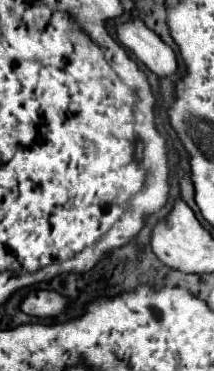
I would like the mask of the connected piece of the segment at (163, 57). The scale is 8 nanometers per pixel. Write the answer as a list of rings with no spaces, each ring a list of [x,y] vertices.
[[[140,19],[118,23],[116,35],[124,47],[128,47],[152,73],[160,77],[172,77],[178,73],[174,51]]]

